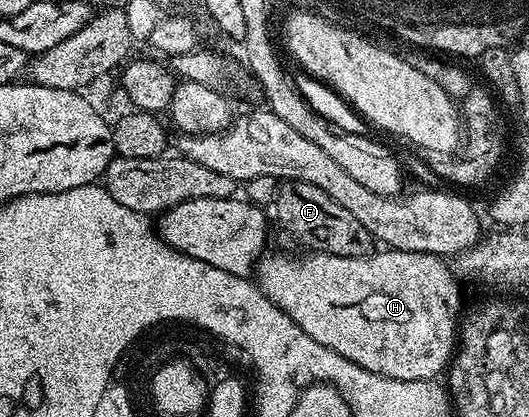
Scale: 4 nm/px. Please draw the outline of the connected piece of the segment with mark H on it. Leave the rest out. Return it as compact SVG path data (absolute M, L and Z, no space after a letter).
M388 248L378 249L363 258L309 252L298 262L285 254L271 254L262 257L259 262L261 290L283 312L287 312L287 316L291 316L295 324L307 332L307 336L331 348L331 352L359 364L359 368L367 368L367 372L395 380L427 382L446 373L453 360L453 351L457 349L463 309L462 283L454 267L445 263L448 261L444 257Z

